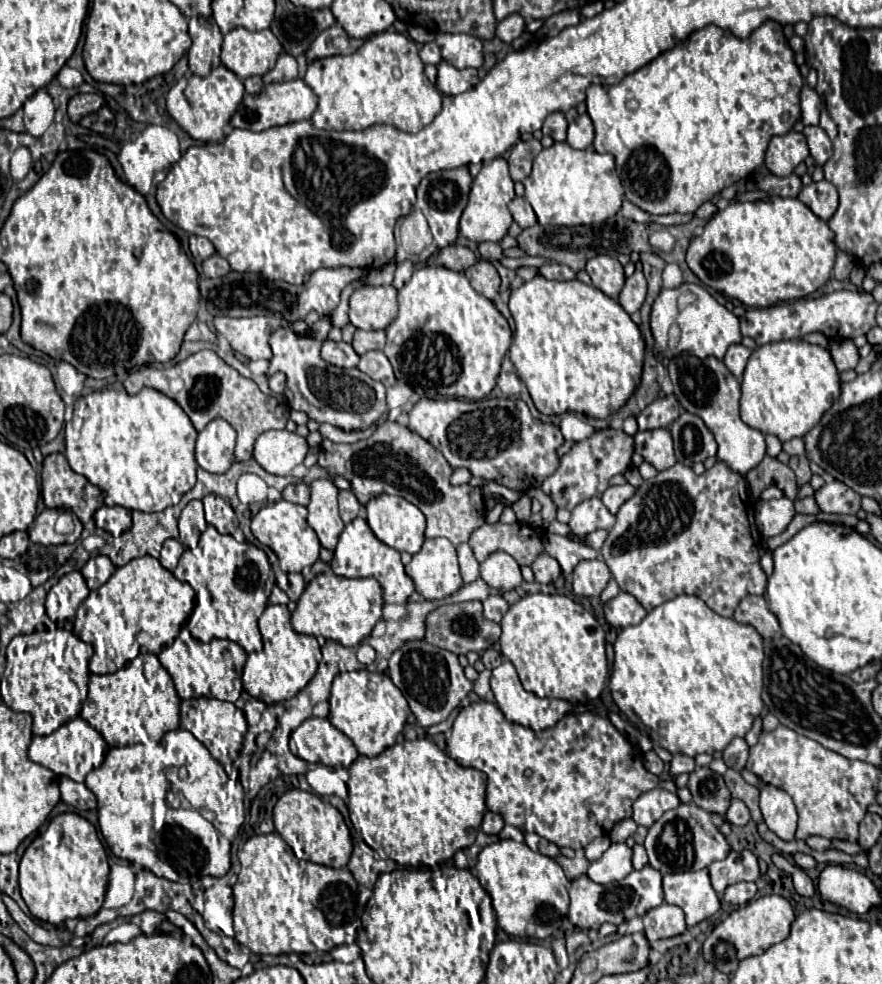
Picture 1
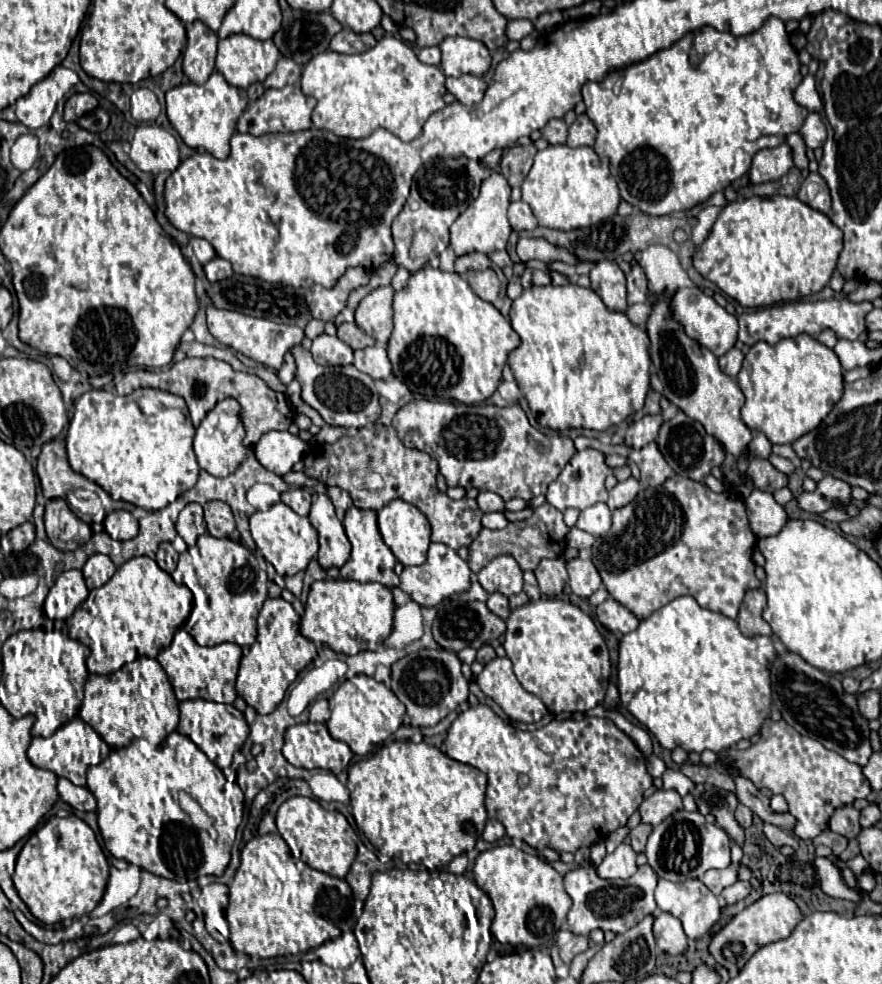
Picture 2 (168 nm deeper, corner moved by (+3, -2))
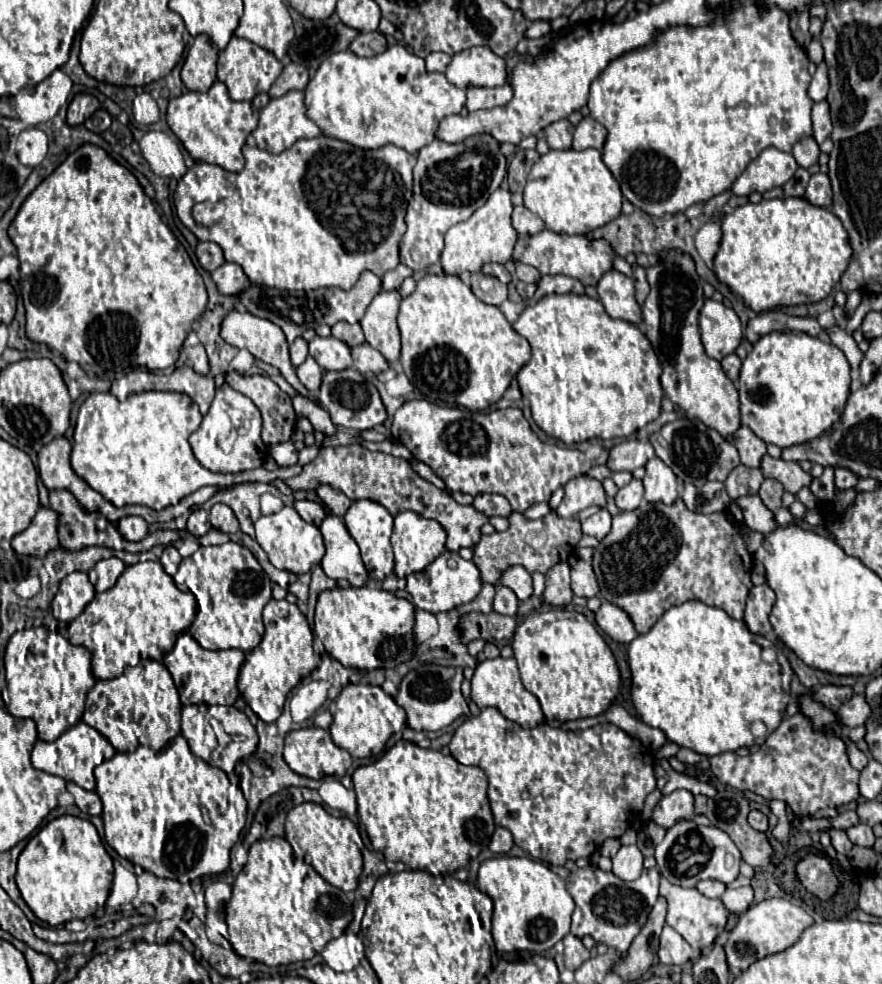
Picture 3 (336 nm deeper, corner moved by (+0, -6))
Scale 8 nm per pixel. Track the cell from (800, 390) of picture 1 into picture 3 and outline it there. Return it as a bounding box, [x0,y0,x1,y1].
[738,331,850,449]

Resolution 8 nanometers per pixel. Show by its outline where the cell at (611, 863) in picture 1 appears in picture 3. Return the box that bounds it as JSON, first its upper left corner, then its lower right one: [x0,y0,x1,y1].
[612,845,644,881]

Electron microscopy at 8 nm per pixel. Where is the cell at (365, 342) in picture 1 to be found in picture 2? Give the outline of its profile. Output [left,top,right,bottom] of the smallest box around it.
[337,323,375,349]

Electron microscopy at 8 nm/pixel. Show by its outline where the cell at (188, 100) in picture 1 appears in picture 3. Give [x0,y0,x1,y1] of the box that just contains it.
[166,81,258,173]

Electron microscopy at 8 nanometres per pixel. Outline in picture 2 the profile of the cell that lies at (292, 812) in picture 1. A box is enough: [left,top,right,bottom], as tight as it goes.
[275,797,358,879]

